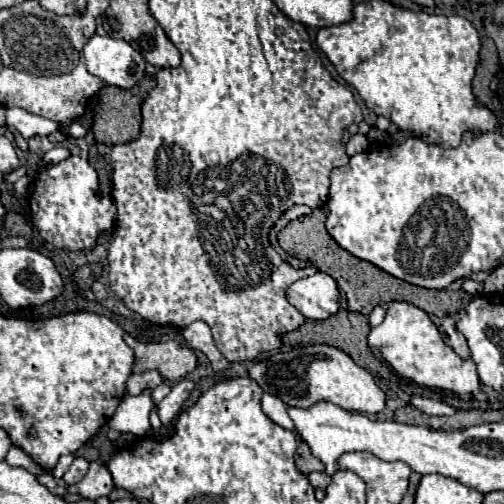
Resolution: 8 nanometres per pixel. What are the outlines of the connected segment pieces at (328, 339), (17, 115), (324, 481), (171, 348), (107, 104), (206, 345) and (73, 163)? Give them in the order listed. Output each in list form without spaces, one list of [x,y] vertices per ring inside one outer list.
[[[338,310],[334,316],[326,318],[326,320],[306,320],[300,328],[296,328],[294,332],[288,332],[282,336],[282,342],[288,344],[288,346],[300,346],[300,344],[328,344],[328,346],[334,346],[334,348],[340,348],[344,350],[356,364],[360,364],[362,368],[366,368],[372,376],[378,376],[378,378],[386,378],[386,380],[400,380],[392,368],[374,358],[370,348],[368,348],[368,336],[370,332],[370,326],[368,326],[368,318],[362,316],[362,314],[356,314],[356,312],[348,312],[348,310]]]
[[[8,108],[6,110],[6,124],[14,126],[26,140],[48,136],[60,128],[58,122],[28,114],[26,110],[20,110],[20,108]]]
[[[310,472],[308,482],[312,484],[312,488],[326,488],[330,484],[330,476],[326,472]]]
[[[124,334],[124,342],[134,350],[134,372],[142,374],[144,370],[158,370],[164,380],[176,382],[196,368],[196,356],[188,346],[178,342],[158,342],[144,344],[134,340],[130,334]]]
[[[104,86],[100,90],[100,110],[94,116],[92,132],[98,144],[116,146],[132,142],[140,136],[140,106],[142,96],[138,86],[122,90],[116,86]]]
[[[194,322],[183,330],[183,337],[194,350],[202,351],[211,362],[214,372],[222,372],[228,360],[216,348],[210,327],[206,322]]]
[[[68,156],[66,160],[44,168],[30,196],[32,222],[40,236],[62,250],[88,250],[96,244],[100,232],[110,232],[116,220],[116,206],[110,198],[98,196],[98,174],[80,156]]]

